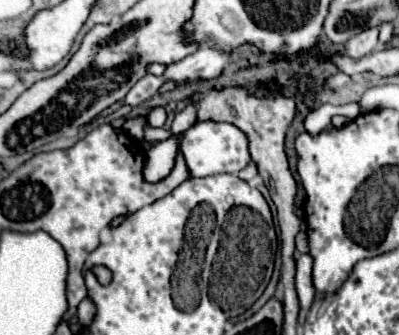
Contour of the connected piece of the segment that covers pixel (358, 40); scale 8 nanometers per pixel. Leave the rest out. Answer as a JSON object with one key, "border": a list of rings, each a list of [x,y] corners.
{"border":[[[368,29],[366,33],[358,33],[358,37],[352,37],[348,41],[348,55],[352,59],[360,59],[364,55],[370,55],[378,47],[378,29]]]}

